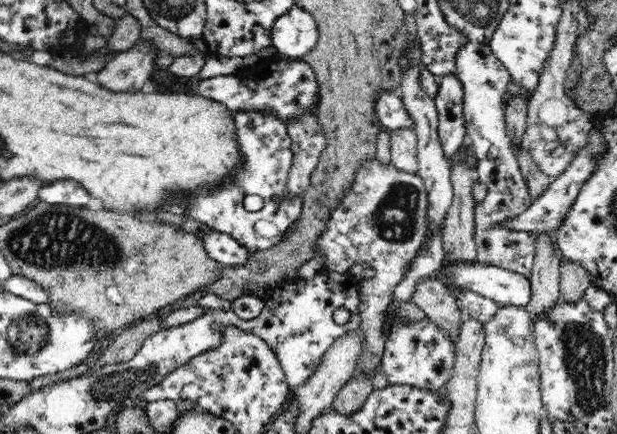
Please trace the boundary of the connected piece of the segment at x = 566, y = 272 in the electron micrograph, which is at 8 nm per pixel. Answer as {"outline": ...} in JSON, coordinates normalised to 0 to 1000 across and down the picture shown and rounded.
{"outline":[[[914,601],[908,615],[908,675],[912,694],[935,696],[959,657],[956,631],[938,604]]]}

